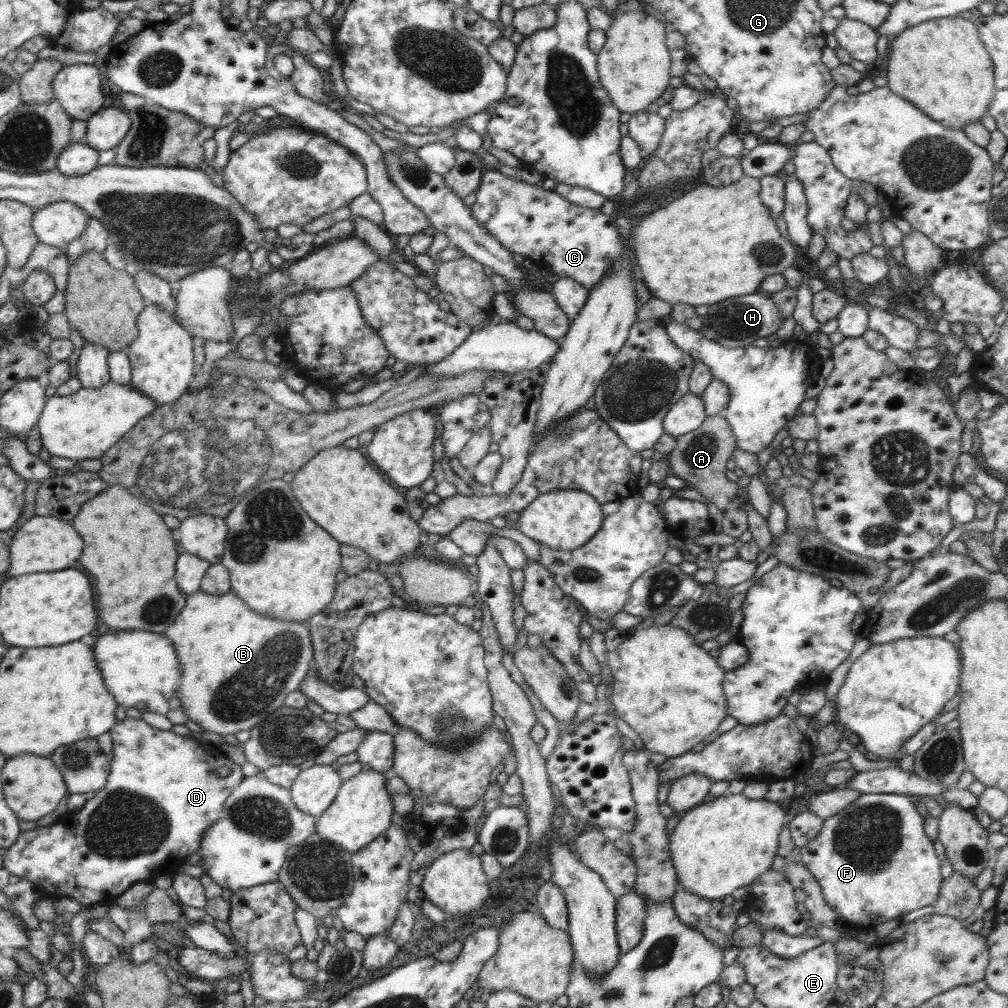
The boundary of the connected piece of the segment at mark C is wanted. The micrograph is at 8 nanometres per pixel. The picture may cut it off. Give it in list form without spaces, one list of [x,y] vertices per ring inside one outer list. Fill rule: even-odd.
[[[486,170],[475,194],[474,219],[508,251],[554,271],[559,279],[575,280],[592,291],[620,257],[622,233],[616,216],[573,204],[556,192],[506,176],[502,170]]]

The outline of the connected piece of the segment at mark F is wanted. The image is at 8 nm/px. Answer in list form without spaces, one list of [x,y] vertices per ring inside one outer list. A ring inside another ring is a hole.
[[[861,794],[844,810],[824,819],[818,836],[800,847],[800,862],[814,875],[828,906],[860,931],[891,925],[898,916],[934,904],[941,882],[940,863],[933,841],[924,833],[925,819],[903,794]]]

